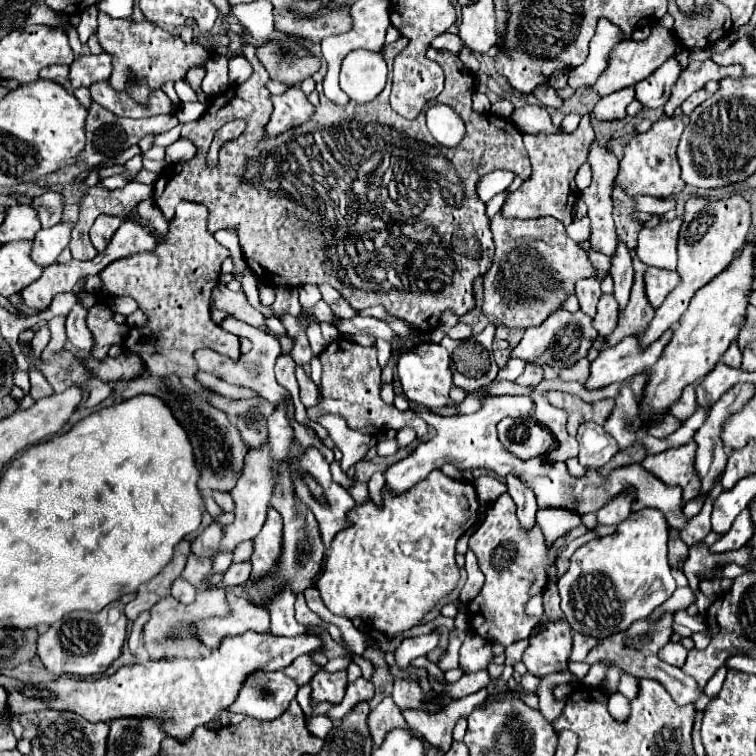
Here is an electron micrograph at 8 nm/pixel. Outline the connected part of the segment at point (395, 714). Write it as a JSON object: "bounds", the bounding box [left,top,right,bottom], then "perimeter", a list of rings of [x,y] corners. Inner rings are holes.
{"bounds":[367,697,407,745],"perimeter":[[[385,697],[367,717],[367,727],[373,739],[373,745],[381,745],[381,741],[385,739],[387,731],[391,731],[393,727],[407,727],[405,721],[399,719],[399,707],[391,705],[391,697]]]}

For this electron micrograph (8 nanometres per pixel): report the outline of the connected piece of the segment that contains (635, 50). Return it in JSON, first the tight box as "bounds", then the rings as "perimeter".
{"bounds":[593,25,675,95],"perimeter":[[[653,25],[651,29],[651,35],[643,41],[633,41],[633,39],[627,39],[623,43],[619,43],[613,53],[611,53],[611,63],[609,63],[609,69],[601,73],[601,77],[597,79],[597,83],[593,85],[593,89],[599,93],[599,95],[609,95],[613,91],[619,91],[623,87],[629,87],[633,83],[639,83],[643,79],[647,79],[657,67],[661,67],[661,63],[675,53],[675,37],[669,29],[661,27],[661,25]]]}

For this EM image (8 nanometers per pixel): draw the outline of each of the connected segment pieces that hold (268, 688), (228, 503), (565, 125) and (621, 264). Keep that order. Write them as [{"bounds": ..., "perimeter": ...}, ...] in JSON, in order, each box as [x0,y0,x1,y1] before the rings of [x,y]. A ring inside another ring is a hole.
[{"bounds":[229,671,297,721],"perimeter":[[[255,671],[241,683],[235,703],[229,707],[233,713],[243,713],[261,721],[277,719],[289,707],[289,687],[297,687],[295,679],[289,679],[283,671]]]},{"bounds":[213,491,235,511],"perimeter":[[[213,491],[213,499],[223,511],[233,511],[233,507],[235,507],[231,493],[227,493],[227,491]]]},{"bounds":[561,112,582,133],"perimeter":[[[578,112],[569,113],[561,123],[561,129],[566,133],[573,132],[579,125],[582,115]]]},{"bounds":[611,243,633,311],"perimeter":[[[619,243],[617,255],[611,259],[611,277],[615,281],[615,299],[619,303],[619,311],[625,309],[633,285],[633,267],[631,267],[631,255],[623,243]]]}]

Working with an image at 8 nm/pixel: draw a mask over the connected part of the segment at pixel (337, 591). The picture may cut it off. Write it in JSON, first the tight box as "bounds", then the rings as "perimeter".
{"bounds":[315,469,477,637],"perimeter":[[[435,469],[429,473],[429,477],[421,479],[417,485],[413,485],[409,491],[405,493],[399,493],[399,495],[393,495],[389,491],[383,491],[383,505],[377,507],[371,499],[365,501],[365,503],[357,503],[355,509],[351,509],[347,513],[347,519],[351,521],[349,527],[345,527],[343,531],[339,531],[335,535],[335,539],[331,541],[329,549],[327,549],[327,559],[325,559],[325,569],[323,569],[323,575],[319,575],[315,587],[319,589],[321,593],[321,599],[323,603],[327,605],[329,611],[333,611],[335,615],[341,615],[341,617],[347,617],[347,619],[355,619],[359,617],[363,623],[367,623],[369,627],[375,627],[379,633],[383,635],[391,635],[391,637],[397,637],[401,633],[407,633],[411,627],[417,627],[421,625],[421,619],[429,613],[429,609],[433,609],[443,597],[447,597],[459,583],[459,569],[457,569],[457,563],[455,563],[455,545],[459,541],[459,537],[473,525],[475,521],[475,515],[477,515],[477,495],[475,495],[475,489],[473,485],[469,483],[461,483],[461,481],[453,481],[449,479],[443,471]]]}

